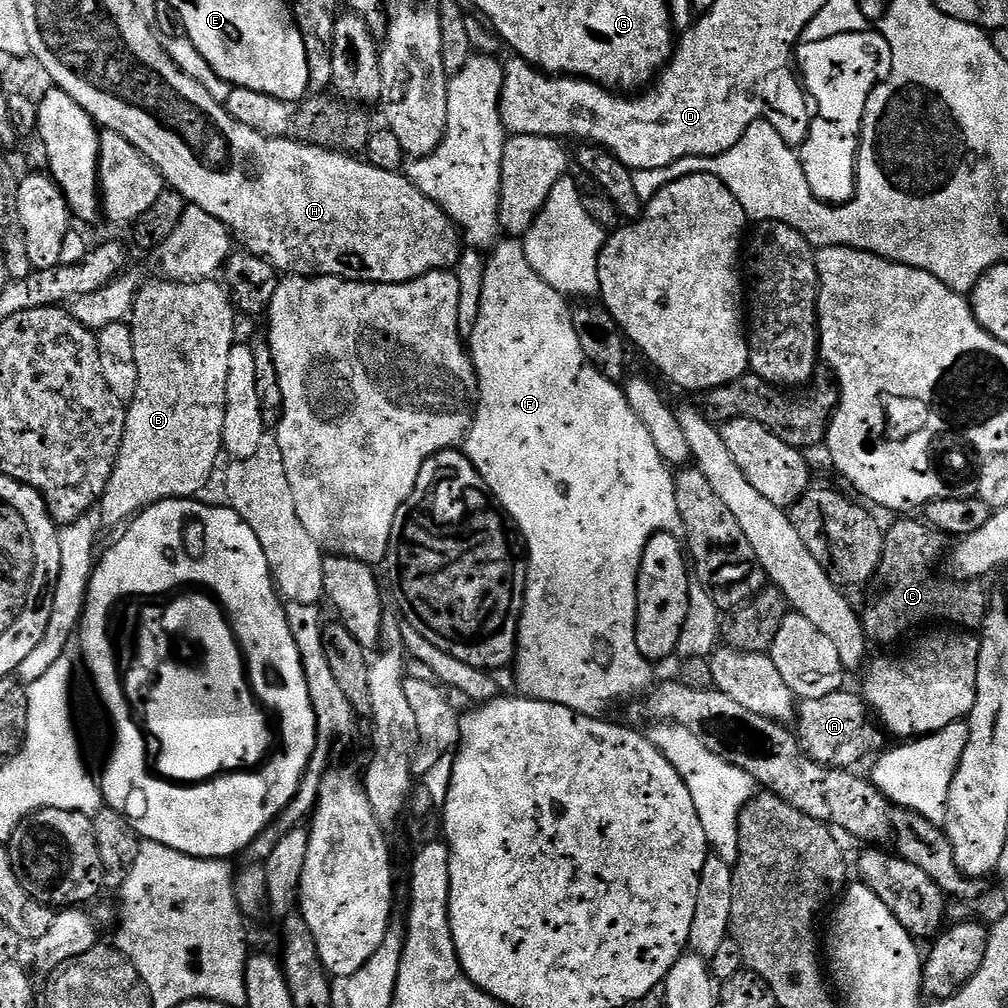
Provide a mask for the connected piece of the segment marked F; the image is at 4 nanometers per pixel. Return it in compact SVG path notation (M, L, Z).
M503 239L497 242L492 257L489 255L484 265L480 322L470 337L470 355L480 392L476 396L476 417L472 420L462 451L478 470L478 474L482 474L494 498L498 498L498 502L508 513L509 520L518 529L526 545L526 552L528 548L528 586L524 589L524 608L520 611L520 630L514 661L519 695L528 696L532 700L554 702L575 712L599 717L603 713L600 711L607 704L612 704L615 700L628 700L631 696L639 697L647 693L653 683L653 665L640 653L636 641L636 575L640 573L640 559L646 550L649 535L658 532L676 534L682 529L682 518L678 514L676 478L673 469L664 463L662 454L658 454L658 449L650 439L650 430L646 430L646 426L638 422L638 414L630 410L630 402L626 402L623 387L607 380L582 352L582 345L572 324L573 309L568 306L569 301L546 282L542 282L536 271L528 267L526 250L519 239Z

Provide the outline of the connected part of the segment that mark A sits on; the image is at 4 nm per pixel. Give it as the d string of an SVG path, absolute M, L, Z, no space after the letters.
M848 691L826 694L822 698L801 699L795 711L794 733L800 750L827 768L855 769L855 764L866 759L876 748L877 729L870 719L869 709L857 693L855 696Z

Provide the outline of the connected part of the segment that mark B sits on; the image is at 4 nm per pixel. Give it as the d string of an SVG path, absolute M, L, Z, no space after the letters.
M157 278L136 293L130 323L134 359L138 361L138 390L127 405L128 421L120 453L98 505L98 515L105 525L123 525L159 500L199 497L222 457L226 378L230 374L230 350L238 343L238 309L232 302L231 292L218 281L216 278L191 282Z

